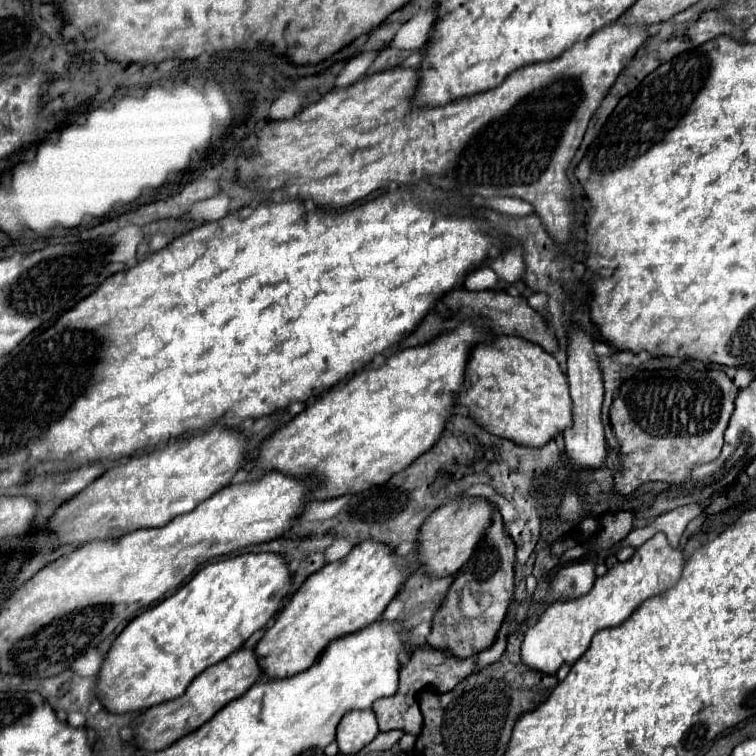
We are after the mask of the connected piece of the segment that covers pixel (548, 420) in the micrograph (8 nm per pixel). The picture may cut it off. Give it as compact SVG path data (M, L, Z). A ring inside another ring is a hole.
M497 336L491 342L477 344L469 356L465 388L459 394L457 404L465 406L469 410L469 416L475 418L477 424L487 428L491 434L529 448L541 448L551 442L557 434L563 434L567 428L573 426L573 402L569 396L567 376L563 374L553 354L545 352L537 344L527 344L525 338Z

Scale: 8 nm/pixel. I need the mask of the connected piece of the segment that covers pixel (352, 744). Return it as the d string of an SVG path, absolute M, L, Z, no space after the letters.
M353 710L345 714L337 728L337 744L341 754L361 752L379 734L373 710Z

